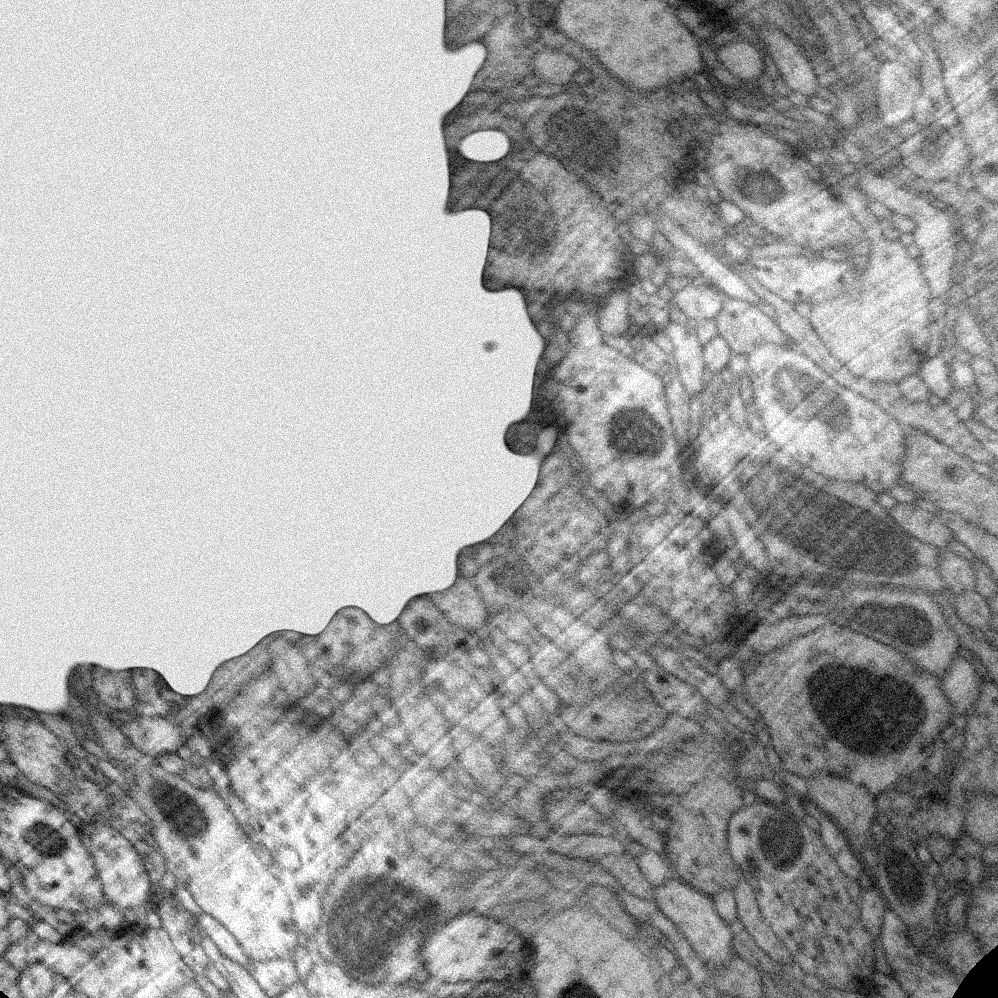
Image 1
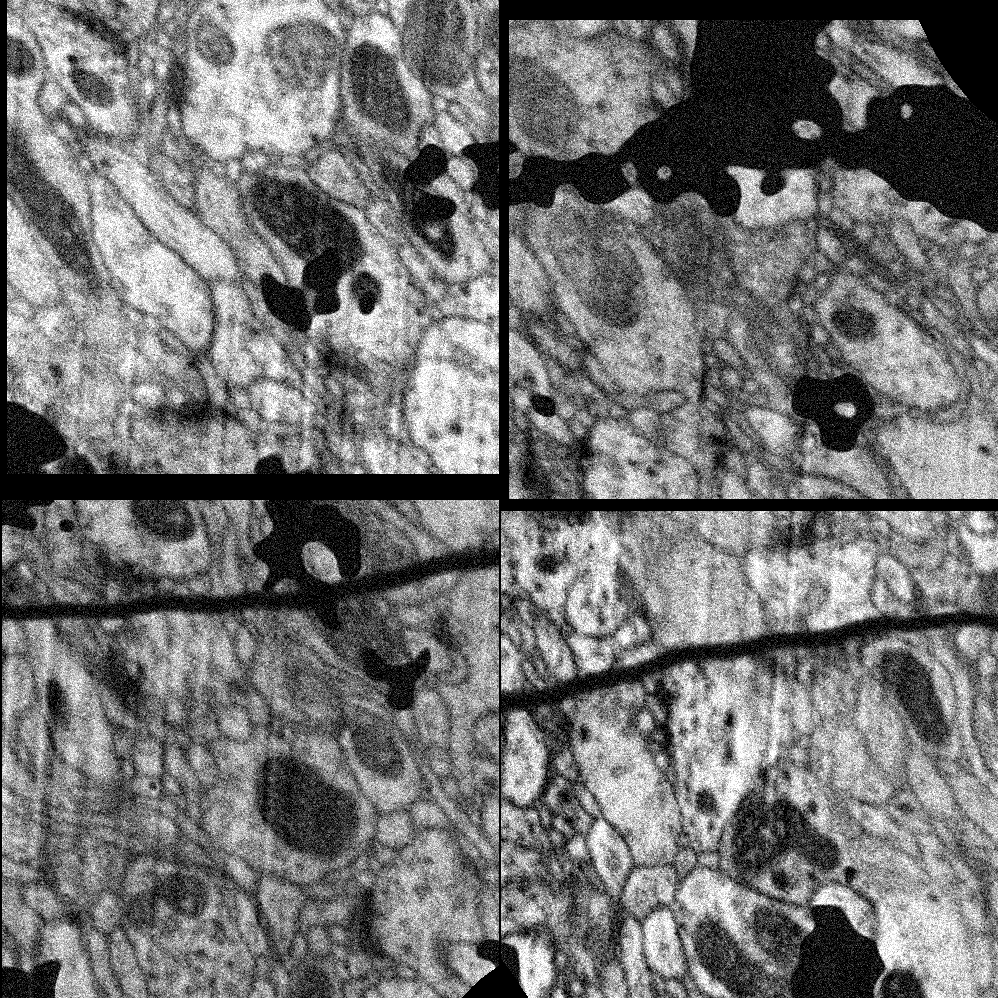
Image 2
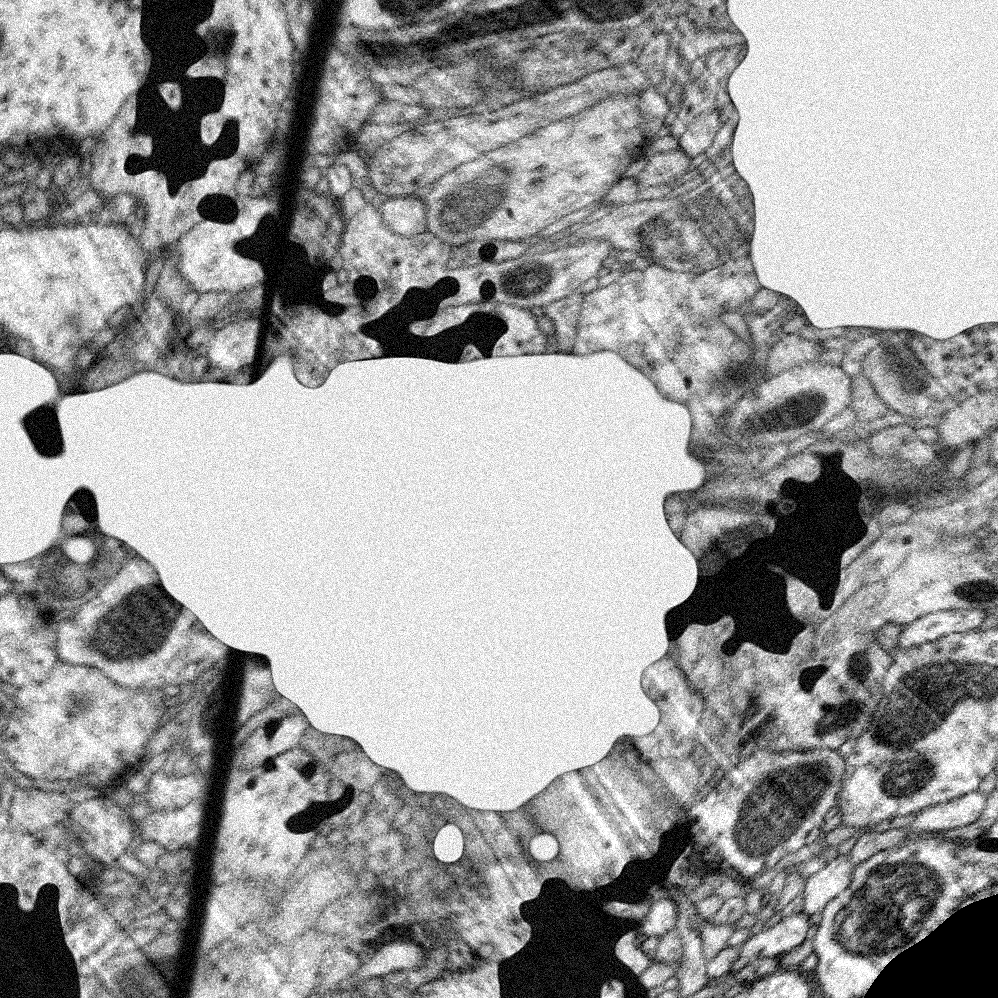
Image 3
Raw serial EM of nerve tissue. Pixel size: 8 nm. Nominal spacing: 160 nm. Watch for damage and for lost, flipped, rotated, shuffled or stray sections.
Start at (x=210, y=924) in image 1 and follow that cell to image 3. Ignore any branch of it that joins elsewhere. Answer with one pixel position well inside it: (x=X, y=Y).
(x=820, y=890)

